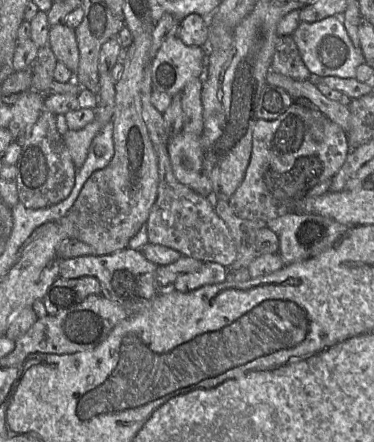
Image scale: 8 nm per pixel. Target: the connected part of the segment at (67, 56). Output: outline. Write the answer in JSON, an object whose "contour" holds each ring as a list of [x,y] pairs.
{"contour":[[[65,23],[51,26],[48,41],[57,61],[75,74],[79,66],[79,49],[74,30]]]}

